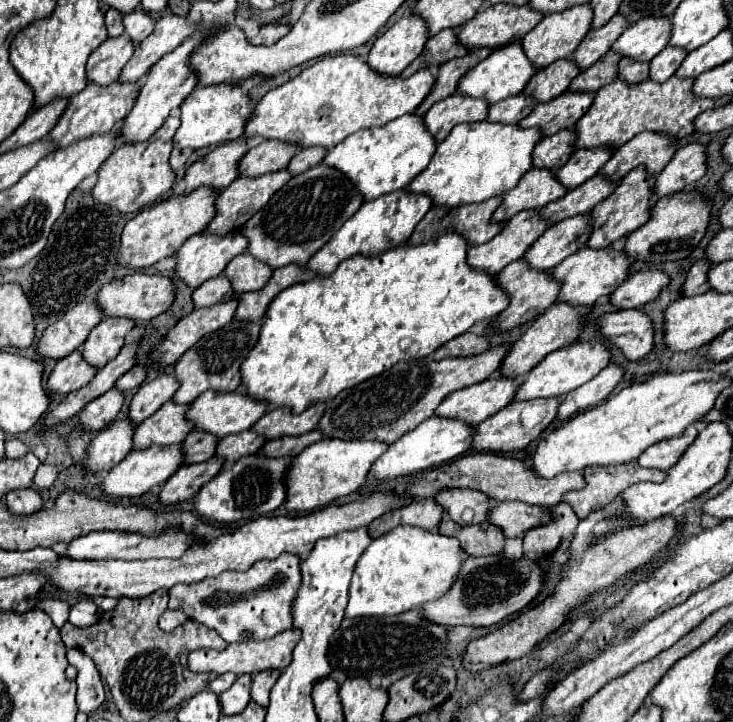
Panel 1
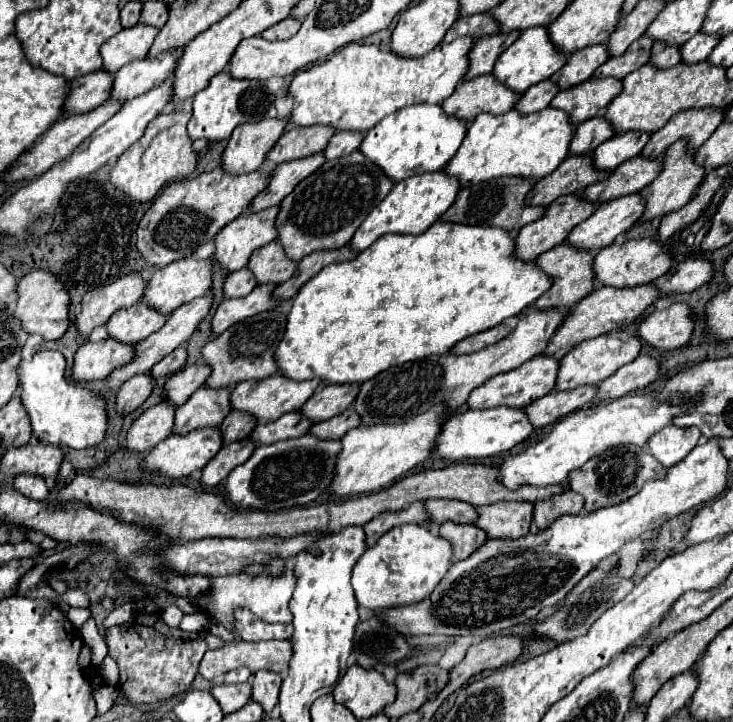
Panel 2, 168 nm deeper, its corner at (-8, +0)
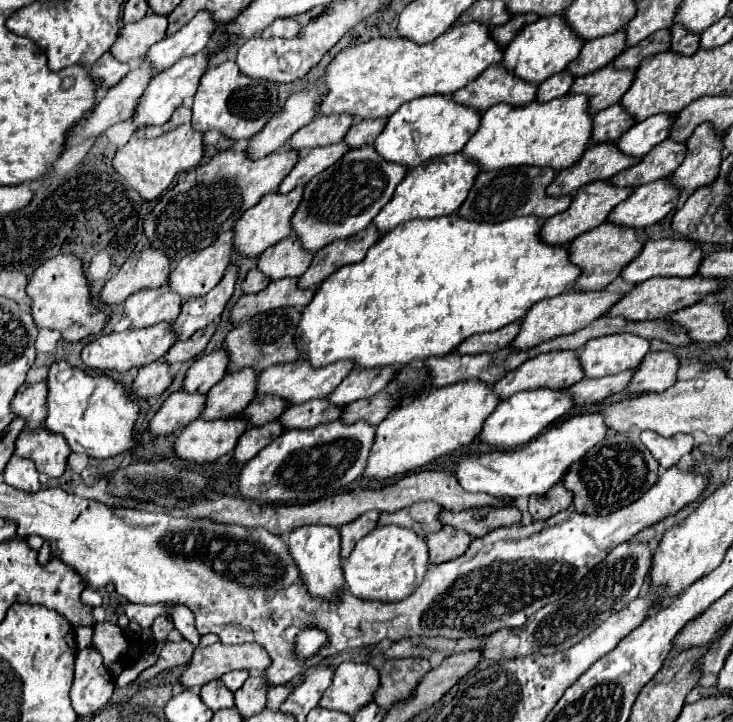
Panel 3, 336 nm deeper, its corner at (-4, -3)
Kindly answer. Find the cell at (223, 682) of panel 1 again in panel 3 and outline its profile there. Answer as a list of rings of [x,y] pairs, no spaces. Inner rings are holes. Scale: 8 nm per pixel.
[[[234,670],[234,672],[224,674],[224,676],[222,676],[222,682],[224,682],[232,692],[236,692],[236,690],[246,682],[246,678],[248,678],[248,672],[244,672],[244,670]]]

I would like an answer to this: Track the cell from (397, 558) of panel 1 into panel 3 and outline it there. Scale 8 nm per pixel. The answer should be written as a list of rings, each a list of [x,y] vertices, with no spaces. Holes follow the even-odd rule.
[[[384,526],[372,530],[358,546],[352,550],[350,558],[344,562],[344,578],[350,594],[360,600],[404,600],[408,598],[424,580],[428,572],[428,546],[426,540],[408,528]]]

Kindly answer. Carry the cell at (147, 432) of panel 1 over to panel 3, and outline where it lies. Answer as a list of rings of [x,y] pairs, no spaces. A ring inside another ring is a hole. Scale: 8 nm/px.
[[[240,370],[236,374],[226,374],[216,386],[206,392],[204,410],[200,414],[202,420],[218,420],[218,418],[232,418],[238,416],[244,406],[254,398],[256,386],[256,372],[254,370]]]

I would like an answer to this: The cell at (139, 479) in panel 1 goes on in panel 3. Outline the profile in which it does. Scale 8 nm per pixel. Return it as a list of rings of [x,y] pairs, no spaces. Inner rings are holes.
[[[244,416],[206,422],[202,418],[190,422],[174,442],[176,458],[190,464],[214,462],[234,450],[236,438],[248,428]]]

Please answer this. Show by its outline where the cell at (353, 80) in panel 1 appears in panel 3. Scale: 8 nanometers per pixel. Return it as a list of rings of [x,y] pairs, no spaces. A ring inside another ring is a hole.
[[[478,22],[464,24],[464,26],[452,26],[442,36],[438,36],[434,42],[418,46],[406,38],[394,36],[394,38],[374,38],[364,44],[356,44],[350,48],[340,50],[334,60],[326,66],[320,82],[328,88],[326,94],[322,94],[316,112],[322,116],[328,114],[350,114],[354,120],[378,120],[392,116],[404,102],[410,102],[420,96],[452,96],[456,90],[468,86],[476,76],[480,76],[490,64],[502,60],[502,50],[496,46],[496,42],[490,38],[490,28],[484,28]]]

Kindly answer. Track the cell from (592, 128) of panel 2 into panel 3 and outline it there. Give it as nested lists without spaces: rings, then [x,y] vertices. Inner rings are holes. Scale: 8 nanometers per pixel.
[[[614,104],[598,114],[594,114],[592,120],[592,140],[594,144],[614,144],[634,122],[628,122],[624,118],[624,110],[620,110],[620,104]]]

